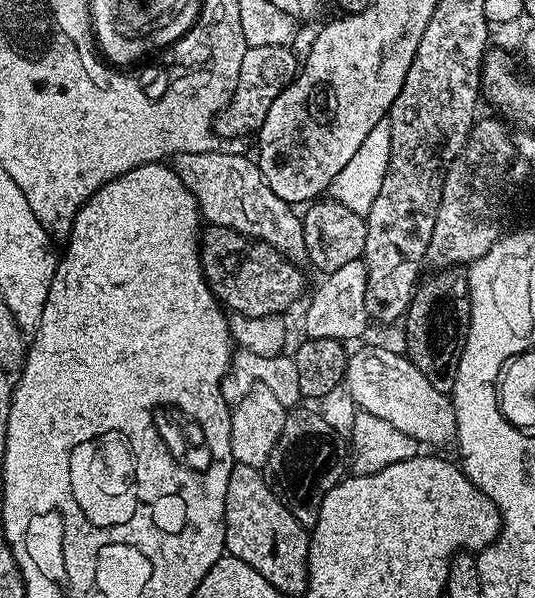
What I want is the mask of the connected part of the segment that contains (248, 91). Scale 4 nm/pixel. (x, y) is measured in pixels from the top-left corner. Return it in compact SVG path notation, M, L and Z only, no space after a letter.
M285 44L247 47L244 62L240 62L240 78L232 94L230 104L220 110L214 120L214 135L226 140L238 140L241 136L257 133L258 127L268 118L268 106L280 98L280 94L294 81L300 71L299 57L294 57L293 47Z

